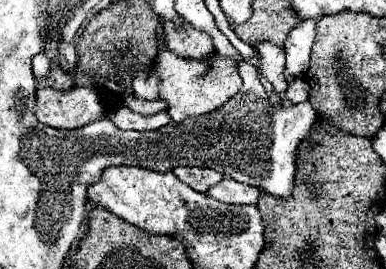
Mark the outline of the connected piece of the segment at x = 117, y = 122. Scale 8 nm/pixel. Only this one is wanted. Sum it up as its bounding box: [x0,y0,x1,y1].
[108,106,170,132]

